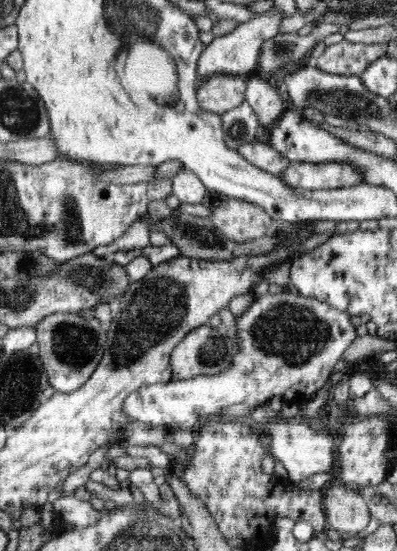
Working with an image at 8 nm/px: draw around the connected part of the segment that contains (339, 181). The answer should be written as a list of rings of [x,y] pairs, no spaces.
[[[290,162],[289,167],[277,176],[289,186],[305,190],[335,190],[363,181],[361,172],[349,162]]]

